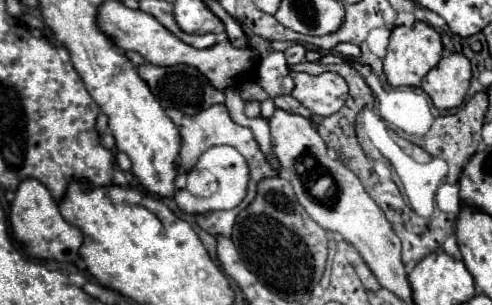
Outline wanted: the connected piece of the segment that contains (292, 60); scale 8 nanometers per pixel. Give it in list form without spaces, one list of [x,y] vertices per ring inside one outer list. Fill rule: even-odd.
[[[292,45],[284,51],[286,55],[286,63],[288,65],[296,65],[296,63],[302,63],[304,61],[304,55],[306,55],[306,49],[302,45]]]

